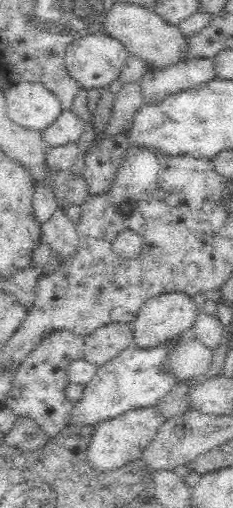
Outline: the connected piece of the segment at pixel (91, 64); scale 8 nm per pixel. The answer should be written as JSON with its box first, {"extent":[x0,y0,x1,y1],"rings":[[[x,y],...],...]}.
{"extent":[65,31,129,88],"rings":[[[101,31],[96,35],[87,34],[84,38],[78,38],[78,41],[74,41],[66,48],[65,67],[80,87],[101,88],[110,85],[120,75],[129,55],[118,38],[111,37]]]}

